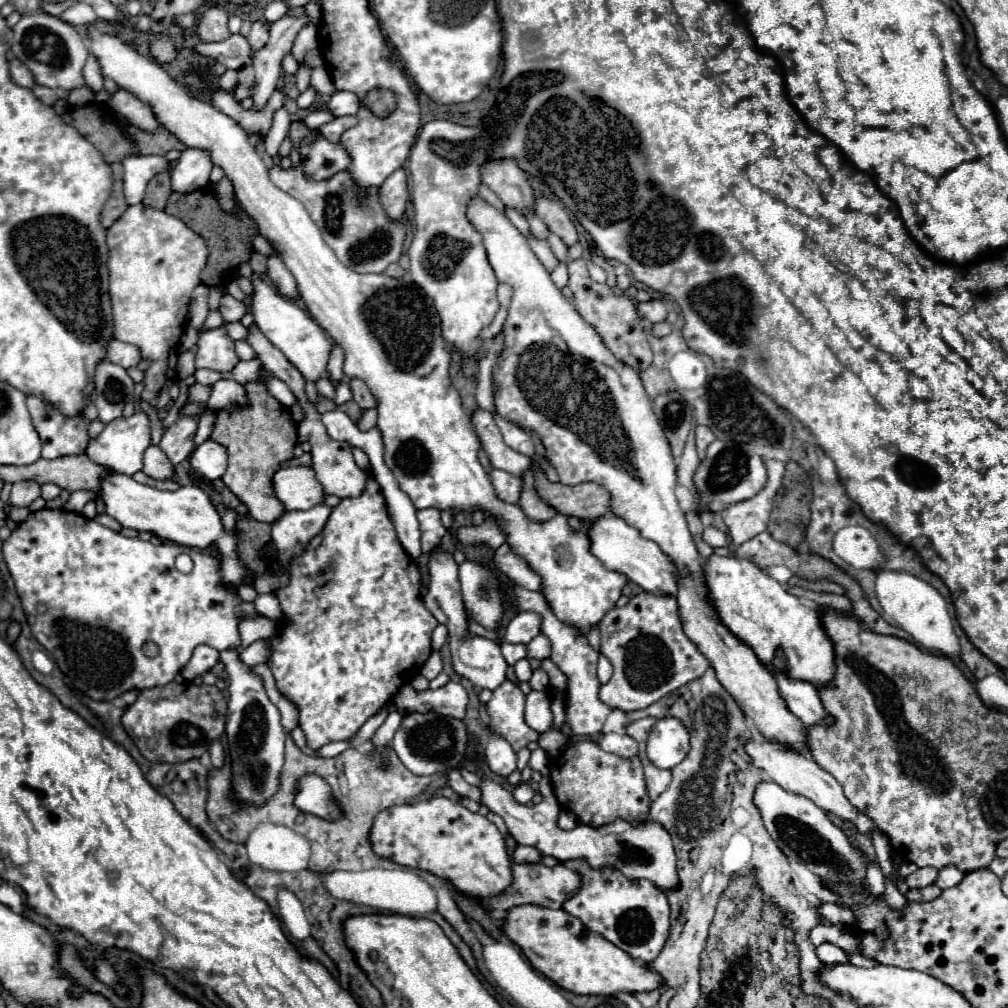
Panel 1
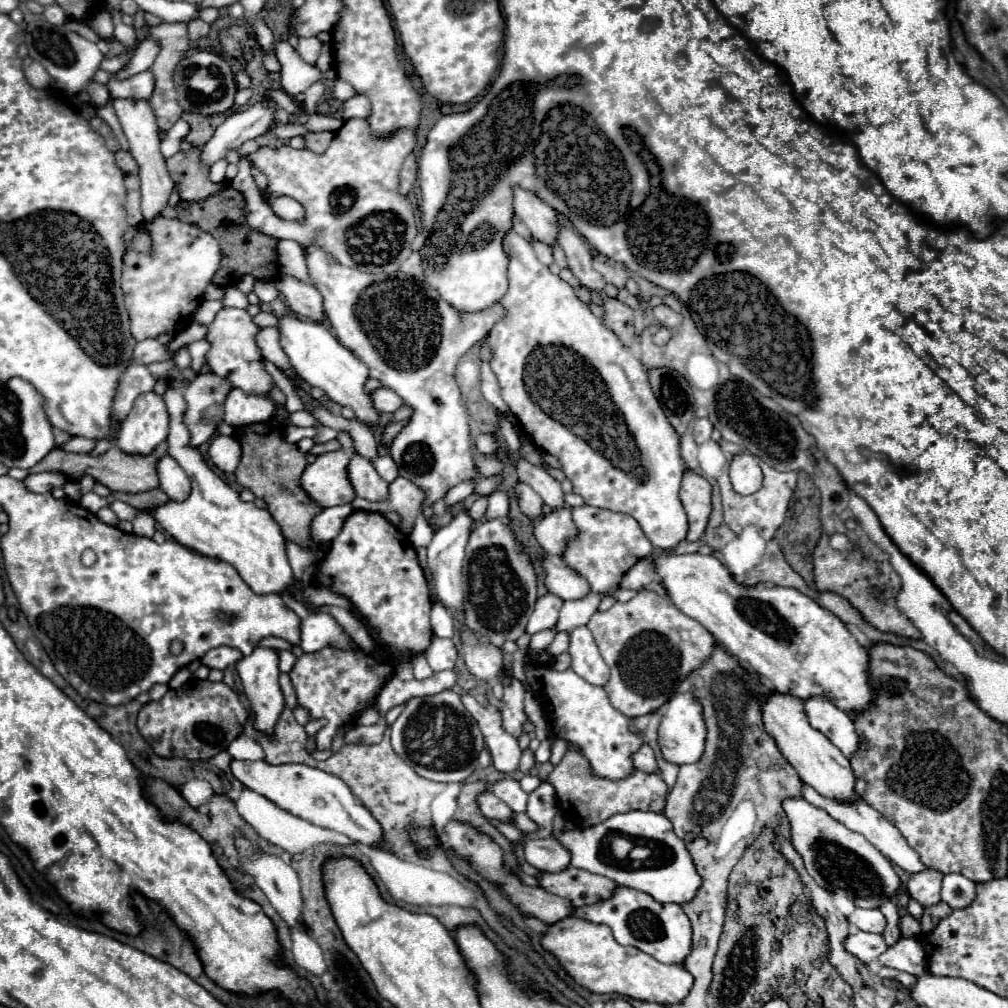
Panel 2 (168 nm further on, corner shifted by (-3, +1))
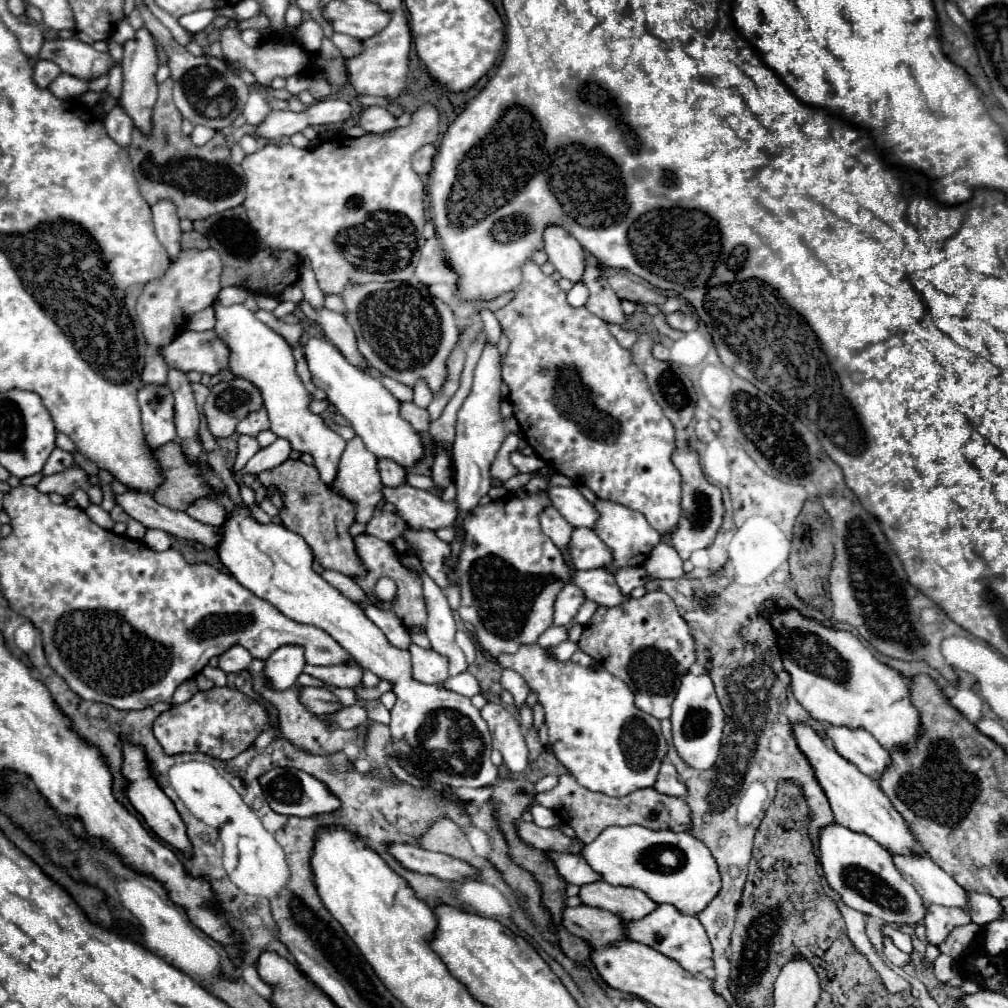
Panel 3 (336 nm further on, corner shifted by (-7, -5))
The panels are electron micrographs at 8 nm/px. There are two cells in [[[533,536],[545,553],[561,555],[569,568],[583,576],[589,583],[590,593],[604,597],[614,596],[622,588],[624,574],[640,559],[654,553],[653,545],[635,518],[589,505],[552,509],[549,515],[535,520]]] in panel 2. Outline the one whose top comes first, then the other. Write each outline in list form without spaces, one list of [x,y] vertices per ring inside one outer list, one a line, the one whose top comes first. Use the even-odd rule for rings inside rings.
[[[586,505],[573,508],[572,519],[578,534],[565,541],[561,559],[574,572],[585,578],[589,583],[590,593],[604,597],[614,596],[615,592],[622,588],[621,581],[624,574],[640,559],[645,559],[654,553],[653,545],[645,537],[639,523],[629,514]]]
[[[569,507],[552,509],[552,512],[541,519],[535,520],[533,536],[545,553],[562,555],[565,541],[578,534]]]

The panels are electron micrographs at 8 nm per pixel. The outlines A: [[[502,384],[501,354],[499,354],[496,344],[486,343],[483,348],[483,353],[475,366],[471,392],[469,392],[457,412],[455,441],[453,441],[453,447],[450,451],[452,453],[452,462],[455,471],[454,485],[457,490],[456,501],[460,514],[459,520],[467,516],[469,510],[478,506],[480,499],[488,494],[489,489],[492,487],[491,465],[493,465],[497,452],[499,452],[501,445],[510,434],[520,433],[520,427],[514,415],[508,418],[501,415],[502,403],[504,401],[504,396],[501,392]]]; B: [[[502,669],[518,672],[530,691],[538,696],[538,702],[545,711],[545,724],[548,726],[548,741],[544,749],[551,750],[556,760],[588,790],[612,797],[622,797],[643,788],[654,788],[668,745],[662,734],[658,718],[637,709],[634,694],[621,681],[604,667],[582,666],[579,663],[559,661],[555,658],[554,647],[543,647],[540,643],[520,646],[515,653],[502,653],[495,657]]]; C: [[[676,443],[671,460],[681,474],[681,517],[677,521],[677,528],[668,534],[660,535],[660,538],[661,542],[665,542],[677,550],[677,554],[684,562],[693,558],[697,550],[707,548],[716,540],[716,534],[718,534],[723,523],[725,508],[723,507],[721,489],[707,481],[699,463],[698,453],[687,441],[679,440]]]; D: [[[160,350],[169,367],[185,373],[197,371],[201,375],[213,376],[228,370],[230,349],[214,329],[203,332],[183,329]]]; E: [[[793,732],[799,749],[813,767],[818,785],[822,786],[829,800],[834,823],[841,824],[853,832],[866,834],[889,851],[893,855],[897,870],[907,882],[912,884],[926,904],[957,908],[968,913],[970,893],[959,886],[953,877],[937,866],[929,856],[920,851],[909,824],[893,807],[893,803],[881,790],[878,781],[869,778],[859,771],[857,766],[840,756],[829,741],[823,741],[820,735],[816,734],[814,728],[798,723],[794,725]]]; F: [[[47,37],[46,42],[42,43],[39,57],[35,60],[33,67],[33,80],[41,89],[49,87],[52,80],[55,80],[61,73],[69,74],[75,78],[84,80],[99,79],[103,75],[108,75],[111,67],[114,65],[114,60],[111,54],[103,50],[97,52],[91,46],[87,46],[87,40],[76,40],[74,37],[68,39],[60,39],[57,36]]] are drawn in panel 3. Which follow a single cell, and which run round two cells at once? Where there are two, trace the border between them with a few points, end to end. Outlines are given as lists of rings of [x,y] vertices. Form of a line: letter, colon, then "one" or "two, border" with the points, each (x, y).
A: one
B: one
C: one
D: one
E: two, border (920, 852), (906, 855), (893, 855)
F: two, border (38, 59), (50, 60), (62, 72)

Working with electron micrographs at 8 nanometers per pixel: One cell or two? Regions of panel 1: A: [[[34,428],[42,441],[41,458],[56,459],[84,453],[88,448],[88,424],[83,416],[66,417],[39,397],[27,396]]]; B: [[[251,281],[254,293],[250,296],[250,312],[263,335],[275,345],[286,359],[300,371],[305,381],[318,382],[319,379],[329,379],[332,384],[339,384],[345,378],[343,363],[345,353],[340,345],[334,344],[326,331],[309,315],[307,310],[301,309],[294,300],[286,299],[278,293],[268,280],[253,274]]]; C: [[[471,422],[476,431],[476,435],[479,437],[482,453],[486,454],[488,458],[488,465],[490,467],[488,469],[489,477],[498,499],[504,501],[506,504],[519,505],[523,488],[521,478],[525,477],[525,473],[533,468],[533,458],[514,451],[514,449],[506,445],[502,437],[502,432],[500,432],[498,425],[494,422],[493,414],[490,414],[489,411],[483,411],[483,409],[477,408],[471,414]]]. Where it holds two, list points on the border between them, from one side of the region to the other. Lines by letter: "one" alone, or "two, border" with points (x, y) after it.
A: one
B: two, border (333, 343), (327, 360), (327, 370), (330, 379)
C: two, border (490, 468), (500, 468), (520, 478)

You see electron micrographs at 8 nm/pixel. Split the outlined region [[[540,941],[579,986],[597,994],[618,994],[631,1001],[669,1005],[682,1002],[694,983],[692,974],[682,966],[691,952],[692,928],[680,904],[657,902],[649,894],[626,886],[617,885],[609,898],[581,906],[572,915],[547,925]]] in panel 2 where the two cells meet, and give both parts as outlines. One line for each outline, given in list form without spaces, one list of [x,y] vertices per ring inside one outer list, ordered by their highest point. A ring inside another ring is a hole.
[[[617,885],[609,898],[581,906],[573,910],[572,915],[593,924],[608,926],[618,944],[637,948],[663,964],[682,965],[691,952],[692,928],[680,904],[657,902],[639,890]]]
[[[569,915],[547,925],[541,934],[541,946],[557,958],[565,972],[579,986],[597,994],[618,994],[628,1000],[675,1004],[689,995],[694,983],[682,965],[663,964],[632,946],[618,944],[608,926]]]

